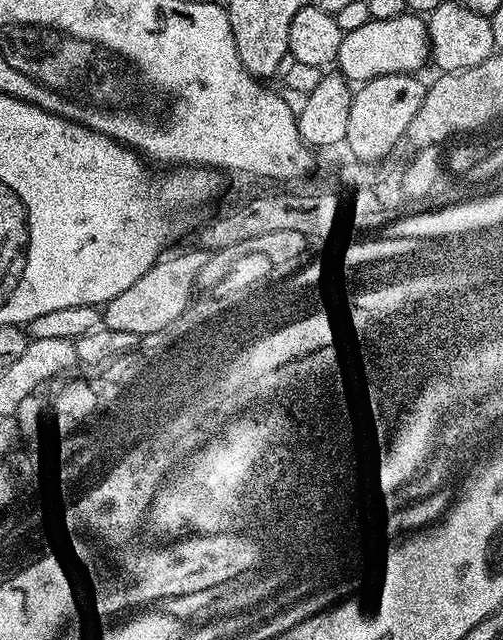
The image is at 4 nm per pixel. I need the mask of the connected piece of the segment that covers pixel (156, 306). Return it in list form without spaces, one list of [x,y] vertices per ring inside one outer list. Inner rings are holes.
[[[194,247],[193,250],[160,259],[127,290],[113,298],[103,308],[104,327],[128,331],[140,338],[159,333],[175,323],[192,301],[199,271],[208,263],[214,251]],[[169,258],[169,259],[168,259]],[[193,292],[193,293],[192,293]]]

